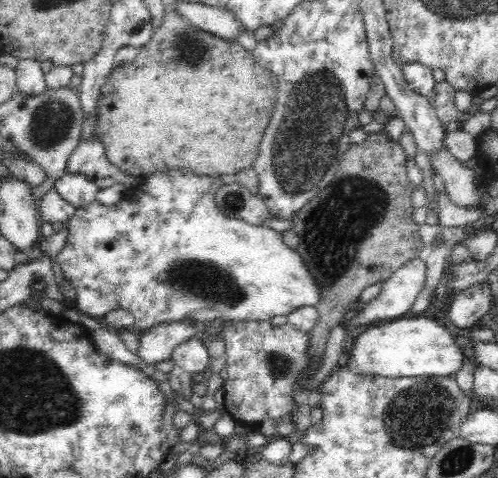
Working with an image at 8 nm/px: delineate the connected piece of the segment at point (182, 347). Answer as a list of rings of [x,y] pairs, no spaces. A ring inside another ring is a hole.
[[[198,336],[192,337],[188,342],[179,344],[172,354],[170,360],[178,371],[186,371],[189,373],[201,373],[208,367],[208,351],[204,342]]]

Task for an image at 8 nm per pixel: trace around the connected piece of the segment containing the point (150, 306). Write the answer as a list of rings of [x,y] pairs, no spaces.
[[[172,170],[172,172],[158,172],[145,178],[144,184],[140,188],[127,193],[122,202],[115,204],[116,206],[105,206],[98,201],[91,202],[85,208],[75,210],[75,214],[69,219],[66,226],[66,244],[58,253],[55,261],[62,269],[66,280],[76,289],[76,304],[78,311],[85,315],[104,316],[107,312],[116,309],[124,309],[130,311],[134,317],[134,329],[141,330],[152,328],[162,322],[181,322],[200,321],[203,323],[210,322],[214,318],[225,318],[230,321],[269,321],[274,316],[288,316],[291,312],[298,310],[304,306],[318,308],[322,302],[322,289],[316,284],[315,278],[309,273],[303,258],[295,251],[295,249],[286,246],[283,242],[281,234],[270,230],[263,226],[249,226],[246,222],[233,218],[229,214],[225,215],[218,211],[214,197],[216,192],[223,186],[220,178],[212,178],[208,176],[196,176],[196,174],[188,174],[186,170]]]

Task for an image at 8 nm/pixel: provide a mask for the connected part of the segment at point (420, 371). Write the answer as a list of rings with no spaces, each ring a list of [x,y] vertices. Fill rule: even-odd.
[[[407,315],[394,322],[373,325],[360,333],[343,362],[345,368],[356,375],[414,379],[455,376],[464,358],[456,340],[434,319]]]

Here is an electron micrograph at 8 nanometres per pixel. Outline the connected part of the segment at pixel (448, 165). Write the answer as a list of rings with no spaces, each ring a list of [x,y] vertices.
[[[445,147],[432,156],[431,164],[432,169],[442,177],[446,193],[454,205],[466,209],[481,208],[482,197],[472,170],[464,168]]]

